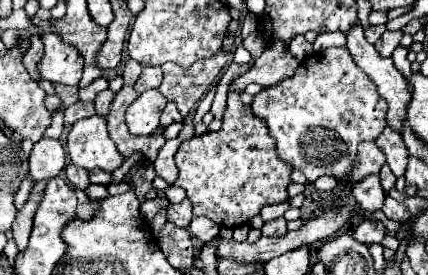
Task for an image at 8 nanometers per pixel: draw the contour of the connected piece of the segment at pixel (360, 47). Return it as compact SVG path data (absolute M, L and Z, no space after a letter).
M355 26L355 28L351 28L347 32L347 46L345 48L351 52L355 64L373 80L373 84L377 86L379 96L387 102L387 106L389 106L389 110L387 110L387 128L401 132L403 130L403 122L405 122L407 102L411 102L411 92L409 92L407 78L395 68L395 64L393 64L391 58L379 58L379 54L373 48L373 44L369 44L367 38L363 36L363 28L361 26Z

